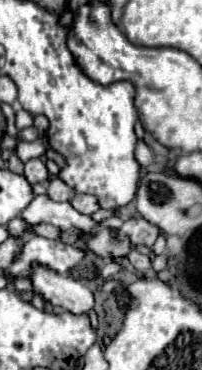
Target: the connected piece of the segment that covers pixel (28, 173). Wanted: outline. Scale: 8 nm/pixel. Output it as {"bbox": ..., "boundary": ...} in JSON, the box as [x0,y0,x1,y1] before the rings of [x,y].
{"bbox":[23,159,49,183],"boundary":[[[31,159],[31,161],[27,161],[23,175],[27,177],[29,183],[47,183],[49,181],[49,171],[47,171],[43,159]]]}

